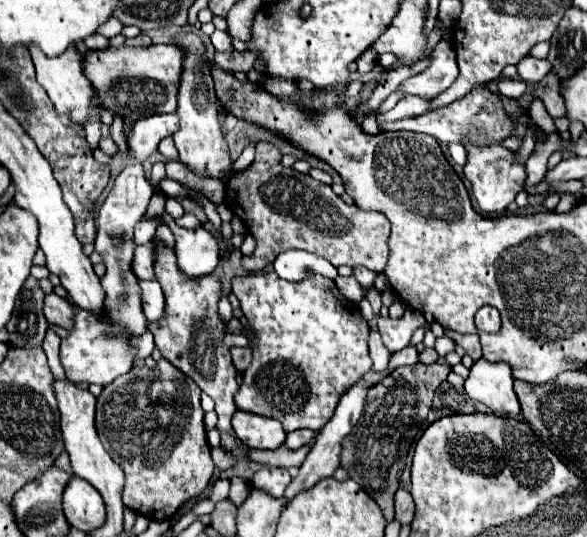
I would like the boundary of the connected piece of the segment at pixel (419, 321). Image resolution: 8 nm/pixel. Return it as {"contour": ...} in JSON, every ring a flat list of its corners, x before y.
{"contour":[[407,309,405,315,399,319,377,317,377,329,389,351,399,351,407,347,415,329,423,325,425,325,425,317,415,309]]}

